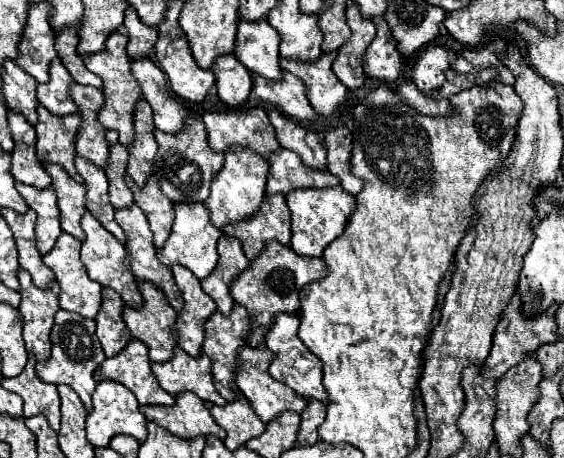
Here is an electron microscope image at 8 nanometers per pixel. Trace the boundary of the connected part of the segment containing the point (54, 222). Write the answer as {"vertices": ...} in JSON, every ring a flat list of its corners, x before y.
{"vertices":[[17,182,17,190,19,194,25,198,25,202,29,204,31,210,37,212,37,226,35,226,35,234,37,234,37,248,41,254,47,254,53,250,61,226,59,226,59,206,55,202,55,190,37,190,33,186,25,186]]}

